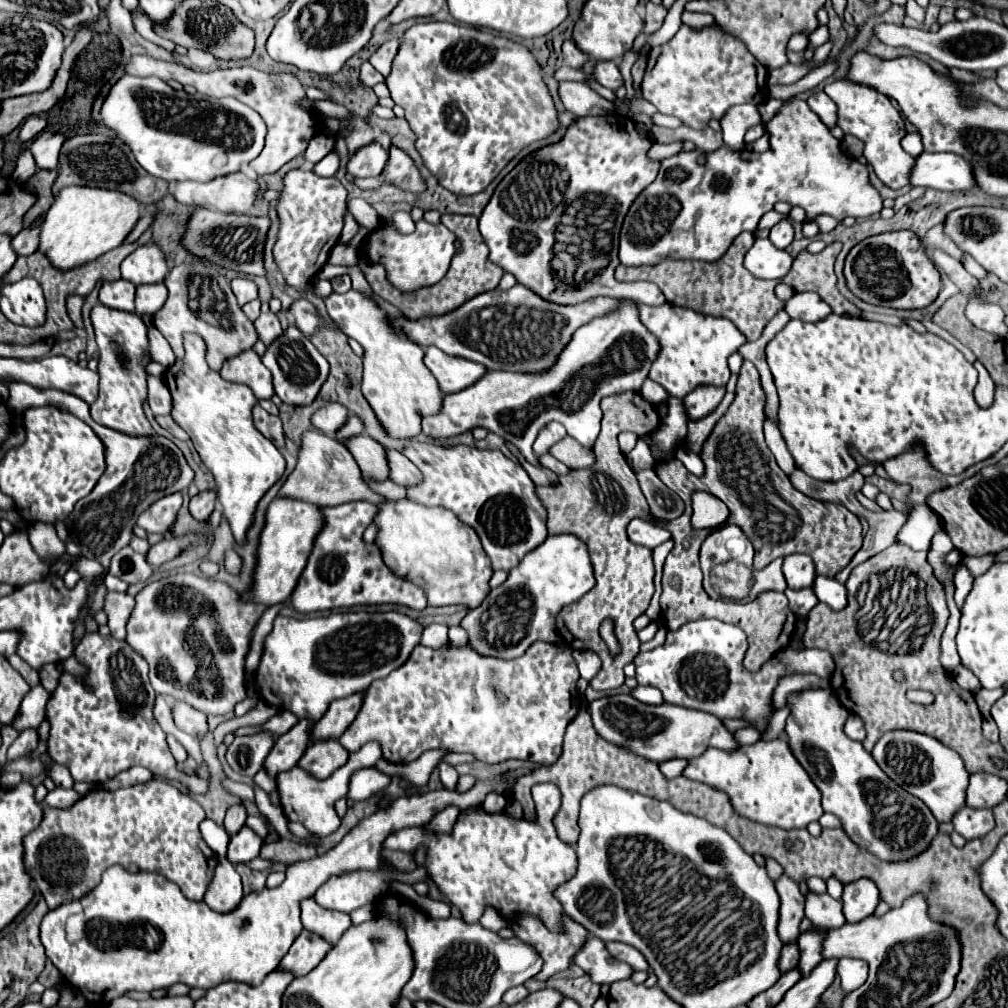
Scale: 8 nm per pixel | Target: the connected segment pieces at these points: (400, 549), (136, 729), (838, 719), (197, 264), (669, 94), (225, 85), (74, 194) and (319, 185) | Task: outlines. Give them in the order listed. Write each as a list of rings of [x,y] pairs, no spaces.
[[[409,497],[397,501],[385,499],[377,505],[373,523],[377,525],[375,543],[387,567],[397,573],[397,577],[419,585],[423,593],[427,593],[429,605],[467,605],[473,609],[487,597],[493,575],[491,561],[487,553],[483,553],[475,529],[459,521],[451,511],[425,507]]]
[[[87,633],[83,641],[75,649],[77,661],[87,669],[83,675],[73,675],[69,671],[63,671],[57,689],[51,693],[47,707],[45,707],[45,719],[51,725],[49,741],[47,741],[47,753],[55,763],[65,765],[75,781],[83,783],[103,783],[113,779],[117,773],[131,769],[135,765],[141,765],[149,769],[153,775],[179,781],[185,787],[189,787],[191,793],[205,793],[207,781],[187,775],[177,769],[177,761],[173,759],[167,743],[165,733],[159,727],[159,723],[153,717],[153,705],[155,705],[155,691],[151,689],[149,677],[147,677],[147,661],[127,645],[127,641],[119,641],[113,635],[101,635],[101,633]]]
[[[809,689],[791,693],[787,701],[791,715],[785,733],[791,751],[821,791],[823,811],[839,817],[851,841],[883,861],[907,861],[923,853],[923,849],[929,849],[939,823],[921,799],[891,781],[871,753],[845,735],[843,725],[847,721],[847,709],[841,707],[835,693],[827,693],[827,689]]]
[[[189,261],[175,265],[165,277],[165,285],[169,289],[169,297],[165,305],[153,315],[153,325],[161,331],[161,335],[169,341],[175,357],[183,357],[183,335],[197,333],[203,337],[207,345],[207,363],[211,369],[219,371],[223,361],[235,357],[253,347],[257,341],[257,333],[253,323],[245,317],[241,307],[235,301],[235,295],[229,287],[229,281],[217,271],[217,267],[209,261]]]
[[[683,23],[667,43],[659,45],[657,59],[655,49],[647,59],[642,93],[655,98],[653,103],[663,115],[673,115],[691,129],[705,129],[711,119],[723,119],[729,107],[751,103],[755,97],[759,103],[767,93],[767,69],[751,57],[743,41],[723,33],[715,23],[703,29],[691,29]]]
[[[131,57],[131,63],[125,67],[125,73],[129,75],[155,75],[163,81],[179,81],[181,85],[193,85],[201,95],[207,97],[235,97],[237,101],[249,105],[255,109],[265,125],[267,125],[267,139],[265,149],[257,159],[251,161],[251,169],[257,175],[275,173],[279,167],[283,167],[293,157],[305,153],[307,143],[315,137],[319,129],[319,121],[315,115],[307,109],[297,107],[295,103],[305,97],[305,87],[297,81],[297,77],[285,73],[285,75],[269,75],[263,71],[257,71],[253,67],[239,67],[239,69],[217,69],[209,73],[197,73],[181,63],[167,63],[167,61],[155,61],[151,57]]]
[[[65,187],[55,197],[49,211],[43,215],[43,223],[39,227],[39,249],[55,269],[75,269],[75,265],[85,265],[95,257],[107,253],[121,245],[125,235],[133,229],[135,221],[139,219],[139,203],[133,197],[127,197],[117,191],[107,189],[93,189],[93,187]]]
[[[293,169],[283,177],[283,189],[277,199],[277,215],[279,215],[279,233],[277,243],[273,247],[273,257],[283,273],[283,279],[293,289],[307,293],[313,285],[315,275],[327,265],[331,249],[337,245],[341,237],[341,229],[345,223],[345,207],[347,191],[335,177],[319,177],[313,171]]]

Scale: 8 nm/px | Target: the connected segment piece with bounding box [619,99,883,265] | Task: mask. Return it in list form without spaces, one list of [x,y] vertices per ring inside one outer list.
[[[793,99],[771,119],[771,139],[765,153],[749,153],[745,149],[733,151],[729,147],[719,147],[717,151],[681,151],[673,157],[661,161],[657,179],[635,199],[631,205],[623,229],[621,229],[621,249],[619,259],[623,265],[655,265],[665,257],[671,259],[699,259],[717,261],[725,255],[733,239],[743,231],[755,231],[759,219],[773,209],[777,201],[787,201],[799,205],[807,211],[809,221],[817,215],[827,213],[837,221],[845,217],[869,217],[883,209],[883,201],[877,189],[869,183],[867,165],[843,153],[839,141],[831,135],[829,127],[819,121],[805,101]]]

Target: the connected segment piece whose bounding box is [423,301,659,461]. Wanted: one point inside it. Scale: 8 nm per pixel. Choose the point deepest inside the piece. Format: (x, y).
(612, 354)

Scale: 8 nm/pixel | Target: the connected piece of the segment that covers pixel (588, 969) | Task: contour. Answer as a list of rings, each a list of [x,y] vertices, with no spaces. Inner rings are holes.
[[[597,937],[587,939],[581,953],[575,955],[575,963],[599,985],[603,983],[611,985],[615,981],[629,979],[633,975],[631,965],[613,959],[603,947],[603,941],[599,941]]]

